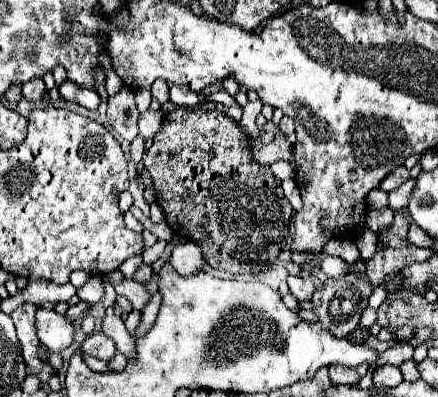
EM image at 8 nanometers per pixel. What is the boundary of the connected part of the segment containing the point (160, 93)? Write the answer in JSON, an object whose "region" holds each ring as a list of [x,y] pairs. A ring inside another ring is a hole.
{"region":[[[156,79],[156,81],[152,83],[152,97],[158,99],[160,105],[162,105],[162,103],[168,103],[168,101],[170,101],[170,99],[168,99],[168,89],[170,89],[168,81],[164,81],[164,79]]]}

